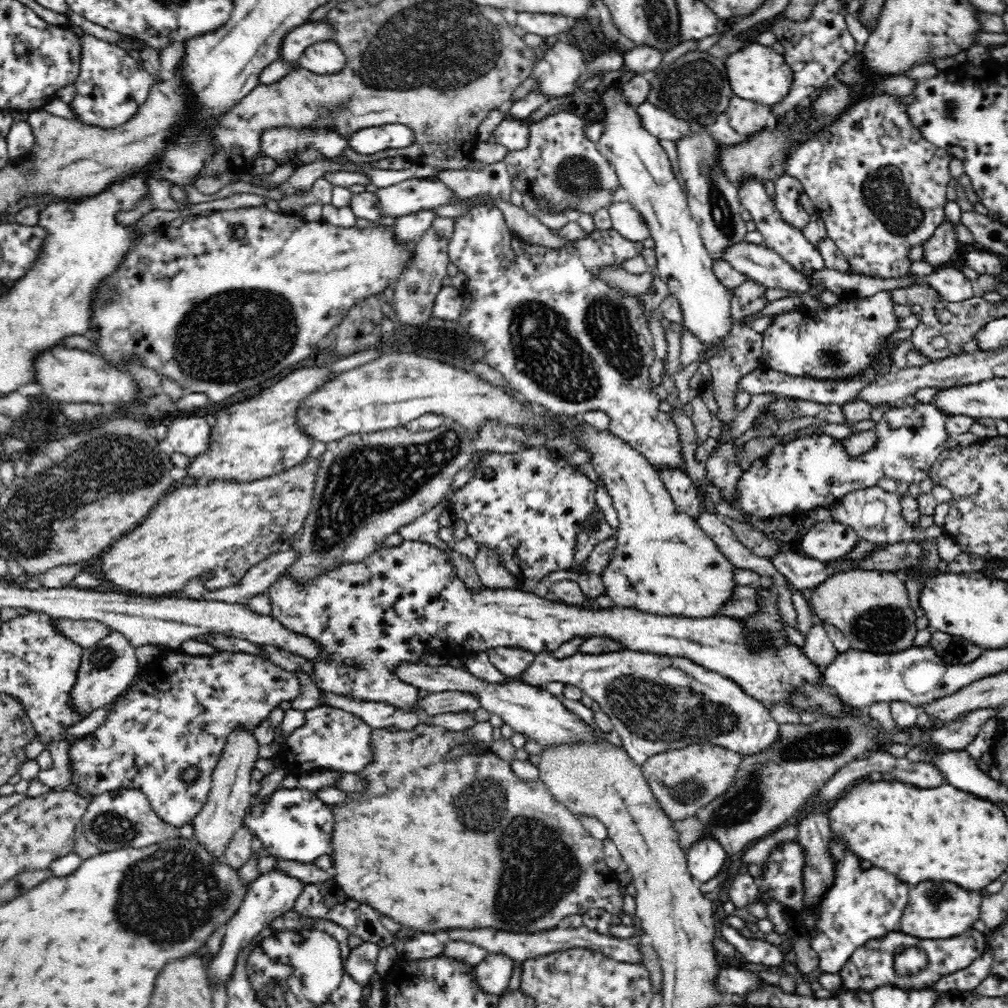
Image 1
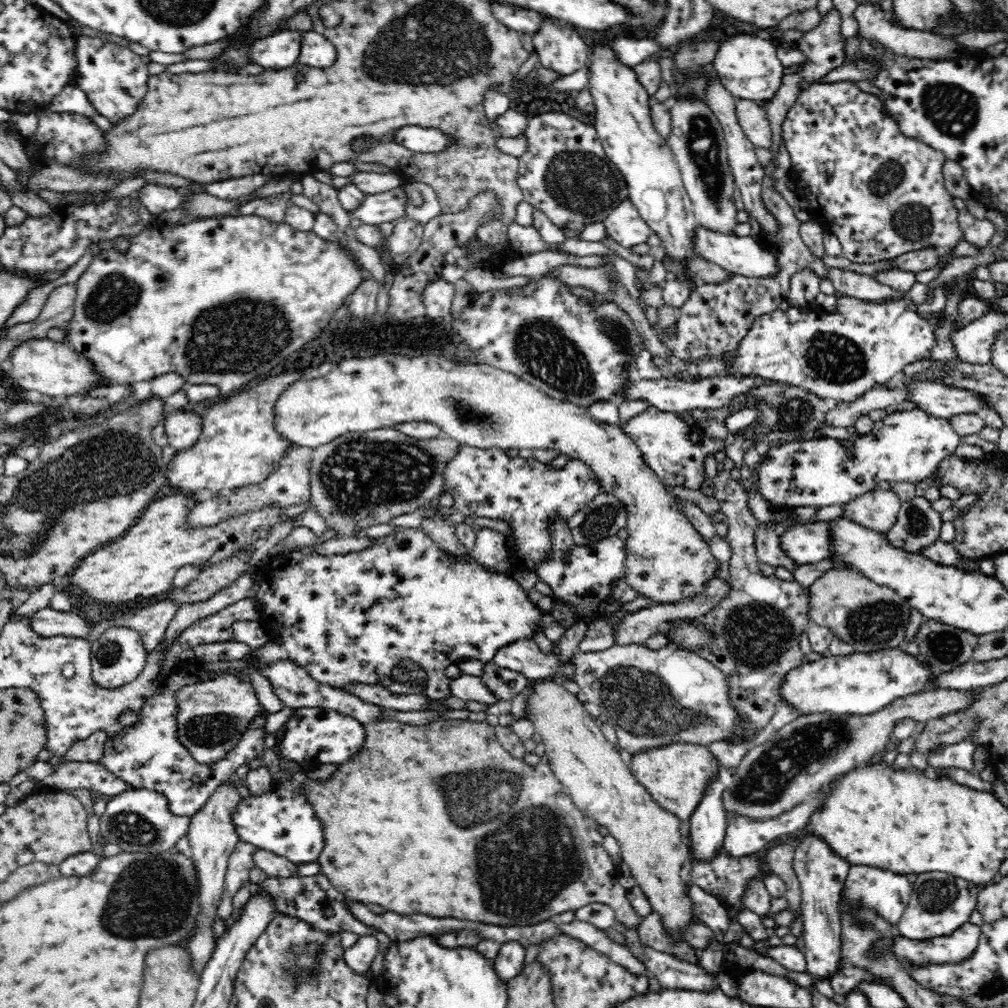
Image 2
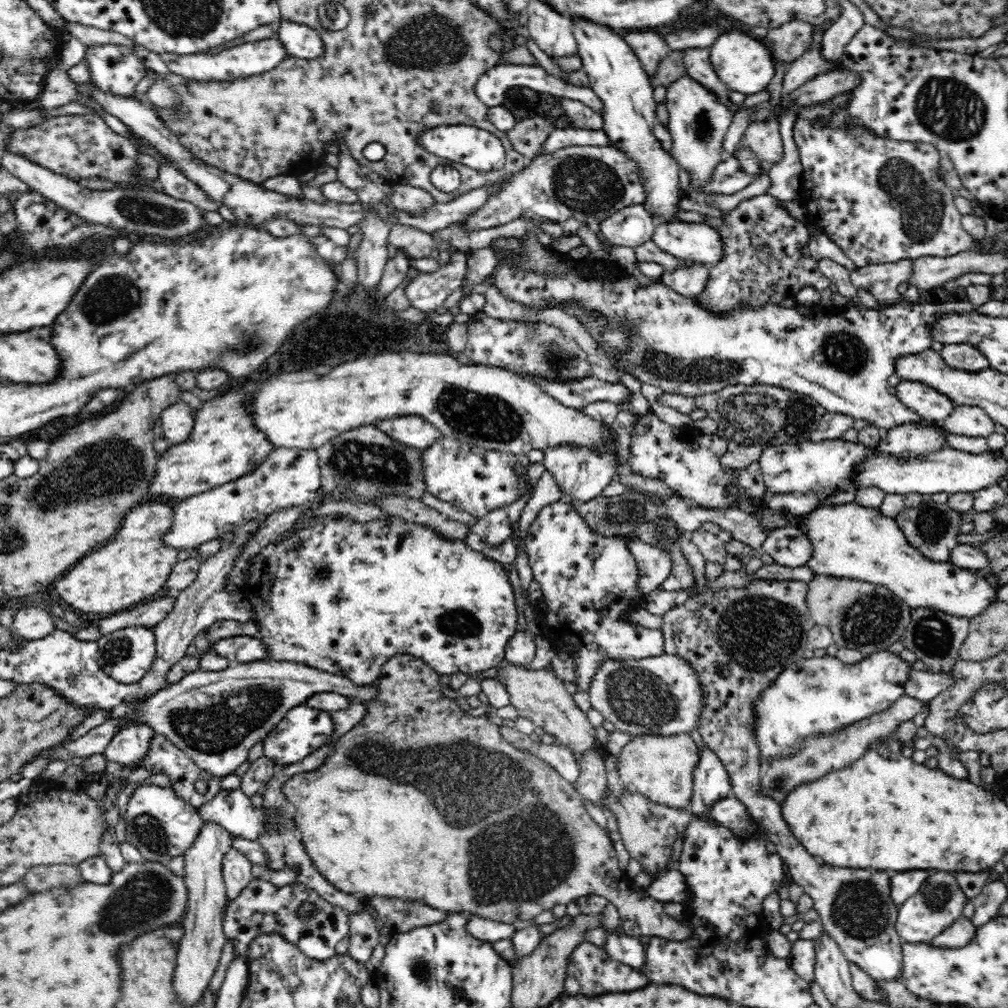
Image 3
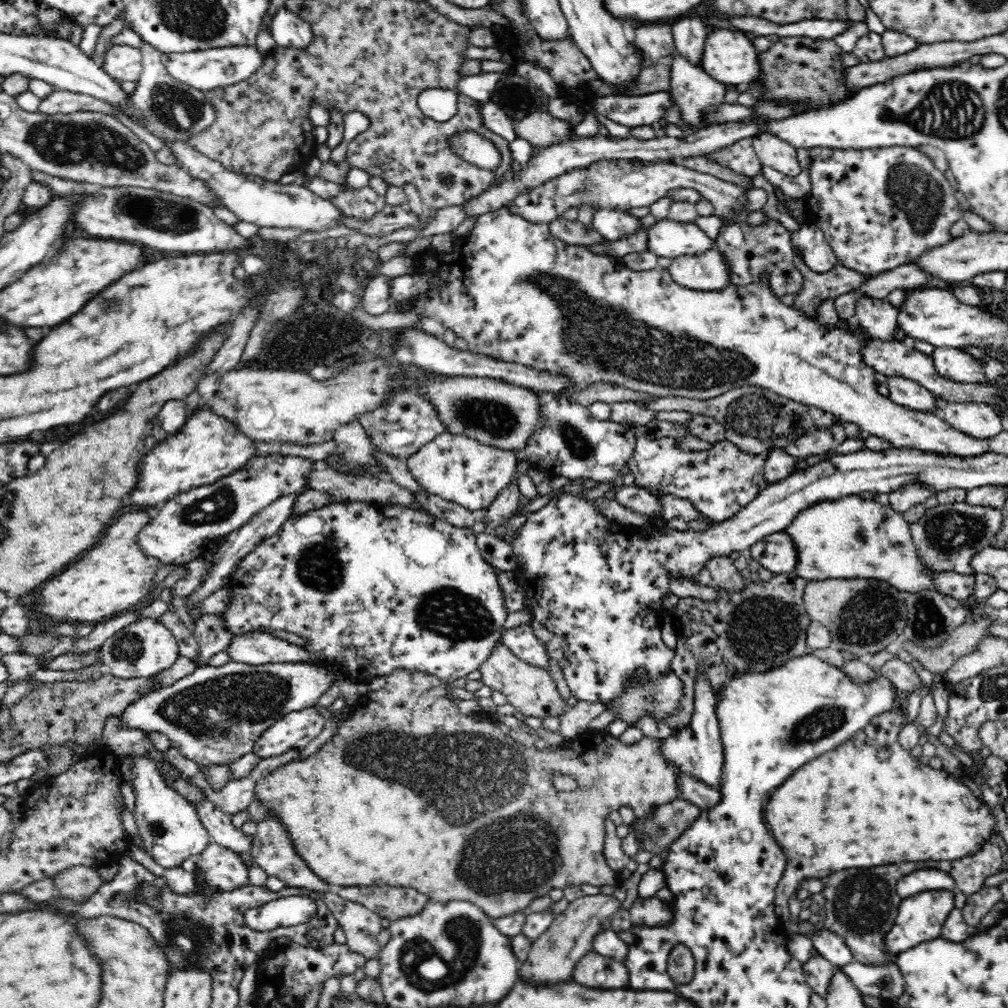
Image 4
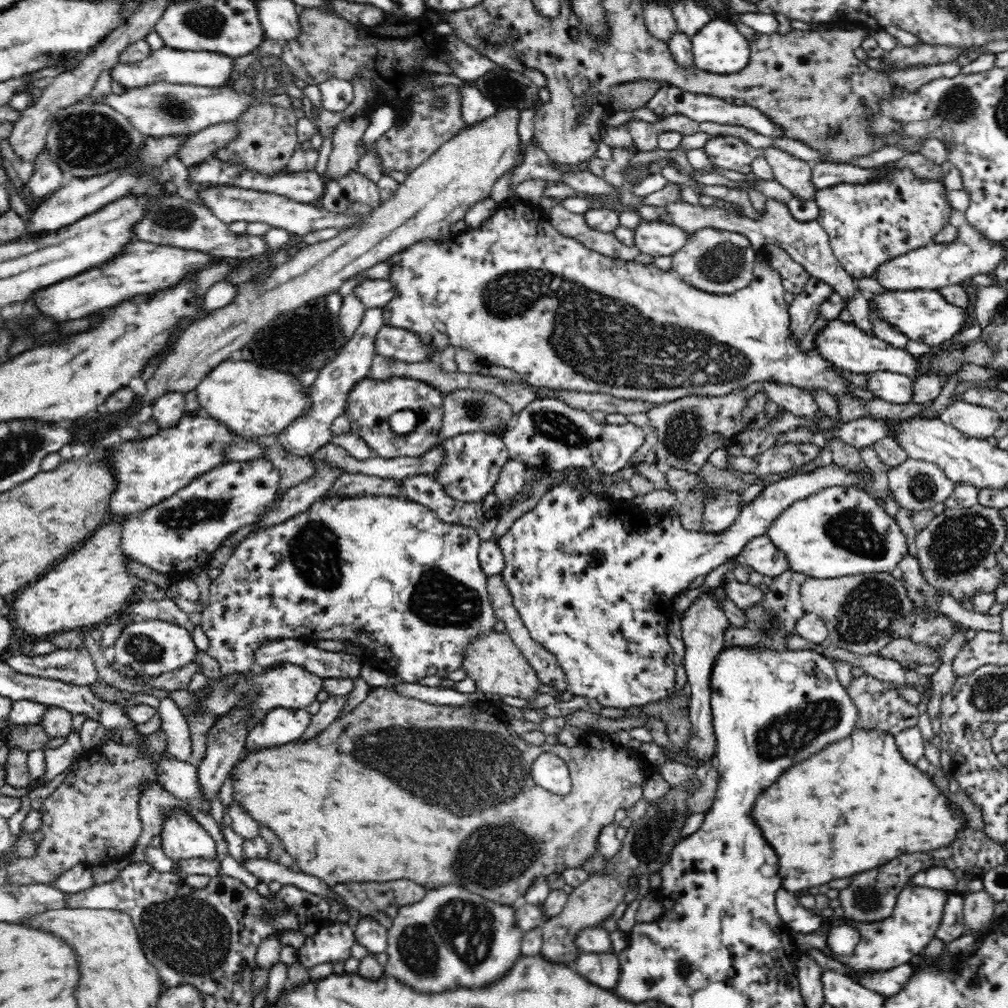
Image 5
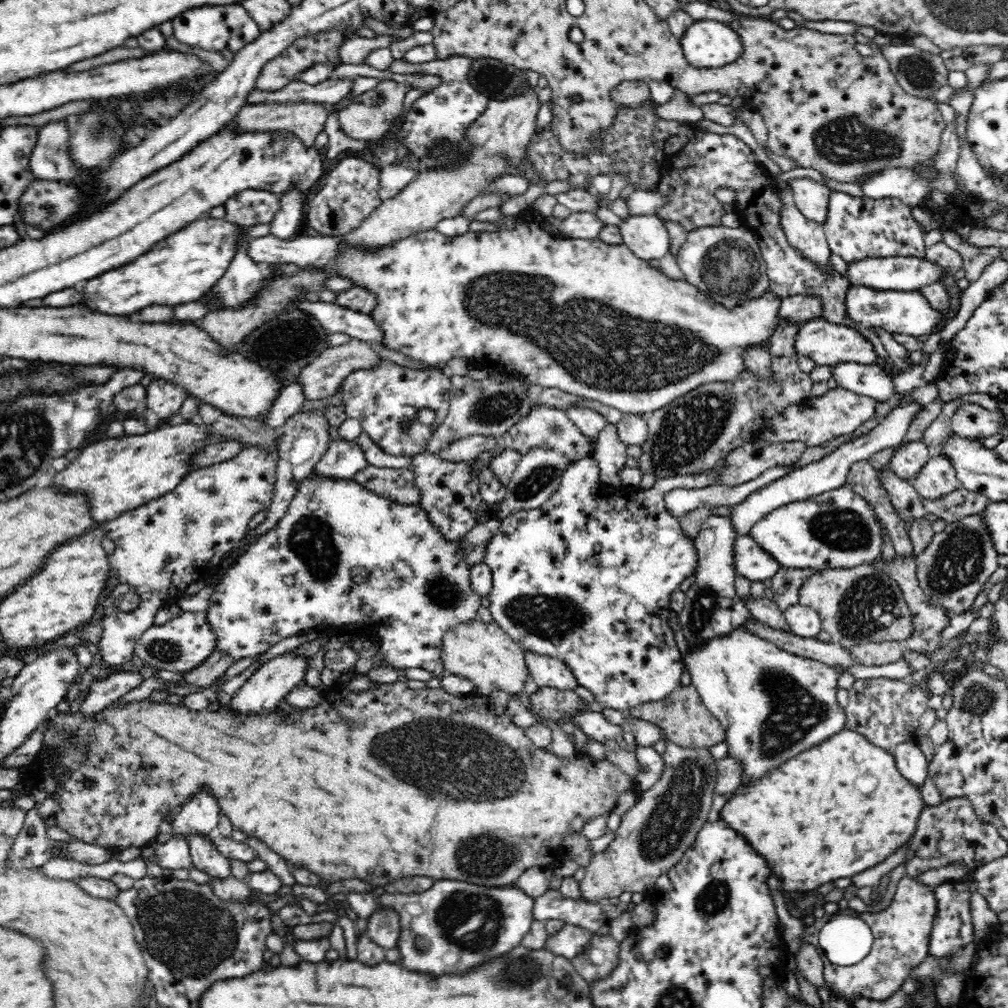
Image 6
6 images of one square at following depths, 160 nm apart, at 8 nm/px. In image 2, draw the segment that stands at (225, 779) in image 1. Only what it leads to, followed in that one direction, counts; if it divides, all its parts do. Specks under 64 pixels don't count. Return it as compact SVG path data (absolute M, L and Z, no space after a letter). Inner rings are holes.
M235 775L224 782L220 782L206 804L190 817L187 832L190 848L192 848L192 860L198 871L199 896L202 903L201 913L195 922L194 934L188 940L187 952L191 956L191 967L201 974L204 964L210 960L216 938L212 934L212 922L216 920L217 907L220 905L223 892L225 891L225 874L227 862L240 839L233 823L234 811L237 811L238 803L244 799L238 791L238 779Z

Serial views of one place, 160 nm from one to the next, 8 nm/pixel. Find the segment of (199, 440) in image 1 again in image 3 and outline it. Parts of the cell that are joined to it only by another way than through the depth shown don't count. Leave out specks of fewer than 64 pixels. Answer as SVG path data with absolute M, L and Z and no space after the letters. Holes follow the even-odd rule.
M180 400L162 411L159 421L165 438L171 444L180 444L190 436L195 424L195 413L195 409Z

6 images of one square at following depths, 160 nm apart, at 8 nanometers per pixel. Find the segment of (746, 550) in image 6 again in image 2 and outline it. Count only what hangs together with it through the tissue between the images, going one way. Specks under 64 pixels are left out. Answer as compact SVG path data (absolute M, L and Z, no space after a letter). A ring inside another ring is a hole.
M833 520L809 522L790 527L781 534L781 547L794 562L814 564L833 555L831 524Z

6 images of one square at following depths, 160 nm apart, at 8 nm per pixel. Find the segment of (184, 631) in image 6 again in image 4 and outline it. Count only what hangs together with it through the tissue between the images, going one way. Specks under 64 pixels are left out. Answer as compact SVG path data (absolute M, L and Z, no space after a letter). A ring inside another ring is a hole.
M144 617L138 624L122 627L101 646L101 661L104 670L123 679L150 678L170 669L179 658L178 644L170 630L166 630L156 619Z

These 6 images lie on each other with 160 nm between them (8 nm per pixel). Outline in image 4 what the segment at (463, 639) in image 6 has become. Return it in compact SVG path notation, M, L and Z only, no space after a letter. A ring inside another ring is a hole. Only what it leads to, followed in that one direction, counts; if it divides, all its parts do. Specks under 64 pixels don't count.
M500 643L498 648L492 652L492 656L482 664L481 681L492 691L500 691L506 695L508 704L512 705L516 712L521 712L525 716L534 716L541 720L546 717L562 718L569 709L567 701L561 696L554 679L542 667L523 662L517 658L506 645Z

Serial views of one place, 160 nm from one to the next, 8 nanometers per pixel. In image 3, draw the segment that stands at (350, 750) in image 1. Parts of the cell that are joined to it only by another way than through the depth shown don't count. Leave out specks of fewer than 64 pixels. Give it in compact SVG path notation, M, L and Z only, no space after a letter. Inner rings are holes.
M304 705L290 708L284 718L263 739L263 756L266 756L276 766L301 762L315 750L332 743L334 731L335 724L328 711L313 709Z

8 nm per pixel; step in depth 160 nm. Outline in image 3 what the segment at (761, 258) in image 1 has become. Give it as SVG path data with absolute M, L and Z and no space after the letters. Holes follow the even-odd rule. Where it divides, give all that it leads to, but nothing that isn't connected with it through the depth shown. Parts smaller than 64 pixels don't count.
M694 222L659 223L652 241L676 258L688 259L701 265L715 265L721 261L725 251L723 236L720 236L718 230Z

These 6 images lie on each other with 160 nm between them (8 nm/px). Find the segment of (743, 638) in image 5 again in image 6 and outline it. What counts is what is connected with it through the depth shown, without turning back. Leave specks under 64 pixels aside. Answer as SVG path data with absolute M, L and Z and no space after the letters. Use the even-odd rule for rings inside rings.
M780 566L772 578L771 589L772 600L778 605L782 615L789 606L799 603L801 585L812 576L812 573L812 569L788 569L785 566Z

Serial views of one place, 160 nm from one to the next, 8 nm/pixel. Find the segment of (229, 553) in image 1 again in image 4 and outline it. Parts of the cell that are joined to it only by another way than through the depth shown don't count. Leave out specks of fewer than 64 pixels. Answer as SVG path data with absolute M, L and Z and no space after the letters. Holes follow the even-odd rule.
M141 508L136 512L128 512L124 516L120 516L102 536L102 540L96 544L96 548L88 550L80 562L76 562L74 566L70 566L68 570L64 570L60 576L54 576L48 584L44 584L41 591L41 608L44 616L52 618L54 623L70 623L77 625L96 624L108 621L111 618L126 612L128 608L136 606L142 598L148 596L150 588L154 582L156 571L162 565L157 558L147 556L140 548L138 535L140 531L149 525L153 519L152 514Z

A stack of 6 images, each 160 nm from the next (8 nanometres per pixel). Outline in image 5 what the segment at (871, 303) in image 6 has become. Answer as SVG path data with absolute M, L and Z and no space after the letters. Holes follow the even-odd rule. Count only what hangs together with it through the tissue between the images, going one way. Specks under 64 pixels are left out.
M919 289L914 291L888 291L886 294L876 294L871 299L875 312L882 317L883 321L905 334L909 340L924 342L930 347L949 346L955 336L967 327L968 311L966 307L950 304L942 297L939 290Z

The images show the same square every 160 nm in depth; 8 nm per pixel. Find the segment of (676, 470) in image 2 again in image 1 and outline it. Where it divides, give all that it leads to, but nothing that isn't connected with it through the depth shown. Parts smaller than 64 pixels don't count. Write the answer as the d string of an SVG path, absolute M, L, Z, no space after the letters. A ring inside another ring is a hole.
M478 206L474 210L469 210L464 216L454 220L454 232L448 245L449 260L457 266L458 270L466 275L466 283L461 291L463 310L458 321L468 329L469 334L476 336L484 344L484 348L487 349L487 364L498 370L504 376L504 380L508 382L510 388L525 401L530 401L536 409L550 412L552 415L558 414L570 417L575 415L581 417L583 413L590 412L590 410L600 410L610 418L610 428L608 430L612 435L634 447L655 467L664 466L665 464L665 466L675 466L684 470L682 468L683 458L680 457L682 447L680 446L678 428L672 423L669 414L662 413L658 409L660 403L664 401L663 393L658 384L653 385L650 380L650 366L654 362L654 343L645 316L645 305L641 302L640 297L626 294L620 287L614 287L614 285L608 285L606 281L602 281L602 271L604 269L608 267L622 267L625 260L640 254L643 248L642 242L634 242L624 238L614 227L608 230L595 229L586 234L585 237L574 240L574 242L566 244L562 248L548 248L539 244L526 244L526 242L516 240L516 238L510 238L510 242L508 242L508 238L504 238L502 230L498 228L498 226L506 226L504 220L498 208Z

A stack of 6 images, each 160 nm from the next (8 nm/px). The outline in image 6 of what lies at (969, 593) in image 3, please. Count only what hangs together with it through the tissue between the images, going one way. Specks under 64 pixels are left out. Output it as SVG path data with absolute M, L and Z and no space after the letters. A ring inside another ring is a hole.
M848 484L834 490L789 502L766 513L749 535L788 569L821 571L872 565L882 559L884 526L872 505Z

